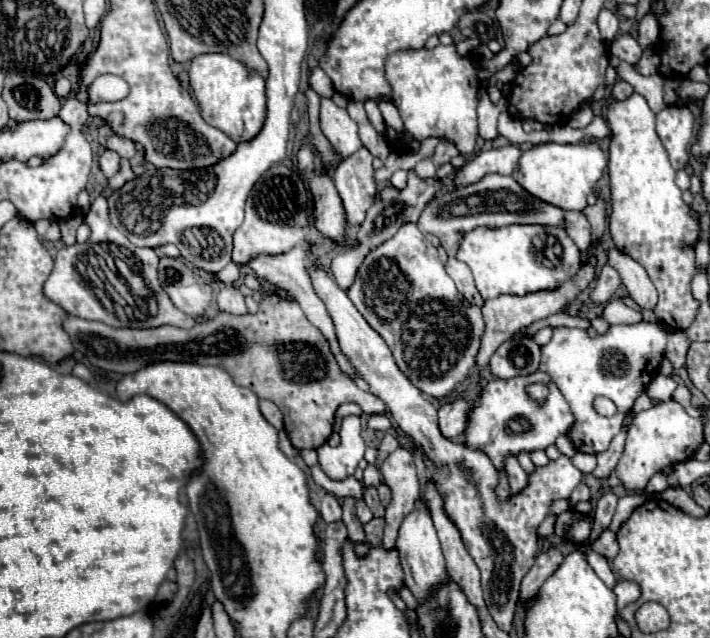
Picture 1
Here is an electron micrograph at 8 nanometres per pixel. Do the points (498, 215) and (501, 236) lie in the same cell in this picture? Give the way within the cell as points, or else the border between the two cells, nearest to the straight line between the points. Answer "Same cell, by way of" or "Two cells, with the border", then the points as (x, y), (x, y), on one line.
Two cells, with the border (455, 257), (463, 236), (476, 227), (486, 226), (494, 228), (513, 224), (564, 226)

